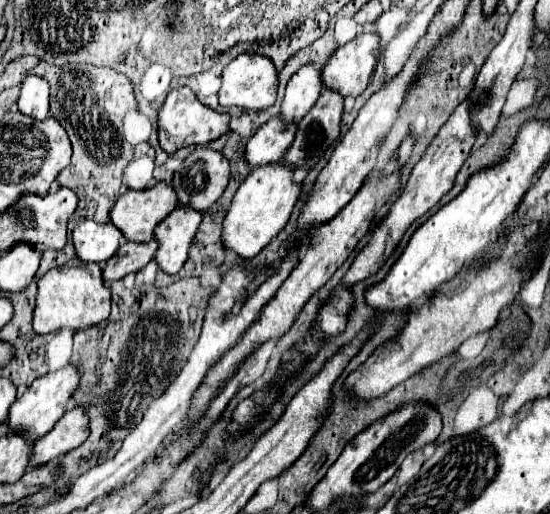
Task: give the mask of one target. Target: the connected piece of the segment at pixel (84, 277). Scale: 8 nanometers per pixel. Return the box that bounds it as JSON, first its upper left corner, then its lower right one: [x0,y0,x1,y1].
[33,262,111,334]

